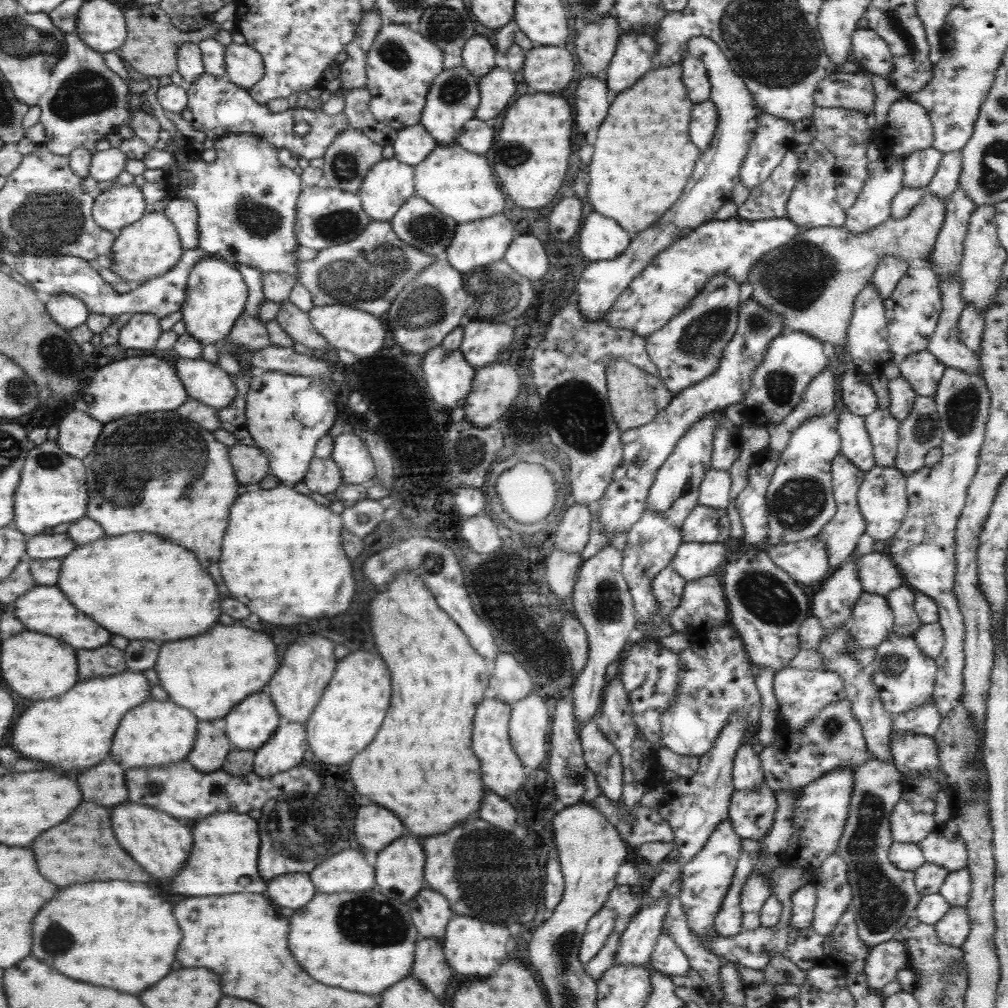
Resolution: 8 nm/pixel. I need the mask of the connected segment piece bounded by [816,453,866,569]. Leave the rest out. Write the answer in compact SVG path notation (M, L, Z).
M838 453L836 458L832 460L830 472L833 480L836 512L832 520L822 527L822 530L816 537L818 540L822 540L827 548L826 553L830 566L838 569L853 556L856 544L858 544L860 536L866 530L866 519L862 516L862 511L860 511L857 501L857 492L861 482L864 480L865 472L854 465L850 459L844 457L842 453Z

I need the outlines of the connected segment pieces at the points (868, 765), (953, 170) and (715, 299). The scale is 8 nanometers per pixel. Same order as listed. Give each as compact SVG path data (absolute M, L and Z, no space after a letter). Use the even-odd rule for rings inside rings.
M867 751L866 762L855 768L855 788L852 802L850 802L850 813L842 838L836 848L836 854L840 855L848 865L847 875L853 897L850 906L854 907L854 913L856 913L854 921L856 921L858 937L864 943L868 943L870 948L897 938L900 928L910 918L916 916L918 903L923 898L916 889L915 874L912 871L898 869L888 858L890 846L894 841L890 829L890 816L895 804L902 798L904 781L903 775L896 769L893 762L883 762Z
M962 149L943 153L927 190L932 191L934 195L938 196L938 199L942 199L946 203L946 199L958 186L960 172L962 172Z
M719 272L697 292L679 314L645 339L645 350L672 396L716 372L724 350L738 329L740 287L731 276Z

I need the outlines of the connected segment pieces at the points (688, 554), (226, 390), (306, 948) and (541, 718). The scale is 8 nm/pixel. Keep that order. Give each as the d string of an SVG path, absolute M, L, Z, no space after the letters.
M682 541L670 566L686 581L694 581L712 575L732 552L728 543Z
M179 358L174 368L189 398L217 409L230 406L236 398L235 383L217 363L209 363L204 358Z
M344 892L335 894L321 894L317 893L304 908L298 908L294 910L294 914L289 917L290 932L288 932L288 940L290 940L290 948L292 948L292 954L296 956L296 960L300 963L300 966L316 979L318 982L324 982L325 985L335 986L344 990L350 990L352 992L358 992L365 995L373 995L378 997L386 988L394 986L396 982L404 980L406 976L411 976L412 966L414 966L414 950L416 950L416 942L420 939L419 932L416 930L412 919L410 918L410 905L397 900L392 900L383 896L380 892Z
M536 692L511 706L508 722L511 746L523 766L532 771L548 758L550 743L546 736L550 734L552 726L549 707Z

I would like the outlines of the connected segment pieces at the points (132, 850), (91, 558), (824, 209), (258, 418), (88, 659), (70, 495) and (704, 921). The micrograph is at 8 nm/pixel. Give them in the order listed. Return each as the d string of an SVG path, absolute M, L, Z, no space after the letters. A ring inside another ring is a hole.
M124 802L124 806L112 808L112 828L120 846L124 846L124 850L128 850L128 854L146 872L160 880L174 878L186 866L194 846L192 832L186 826L182 826L176 818L140 804Z
M156 534L104 535L86 546L75 547L68 556L61 559L60 574L56 585L68 594L70 602L84 614L96 618L100 626L126 638L148 638L148 640L180 640L196 636L212 628L222 610L220 594L212 576L198 564L192 550L176 546Z
M816 138L806 144L798 143L792 150L800 158L800 166L799 172L796 173L796 185L788 197L785 217L799 225L801 229L844 226L846 212L836 201L837 172L834 168L836 162L834 153L830 149L826 149L822 141L818 141Z
M276 371L255 372L249 387L245 416L250 436L268 458L269 473L282 485L294 487L306 476L318 440L330 434L338 418L334 389L320 378Z
M102 646L98 650L78 650L78 666L78 678L86 681L128 670L124 663L124 652L112 646Z
M54 440L35 445L27 456L26 464L20 470L18 488L14 492L12 526L29 538L47 532L58 524L76 522L86 516L88 487L83 461L64 452Z
M727 818L716 826L714 833L708 837L700 852L682 866L682 878L677 898L680 900L687 925L701 942L717 936L717 932L714 931L716 914L730 889L742 851L742 838L734 831L733 821Z

